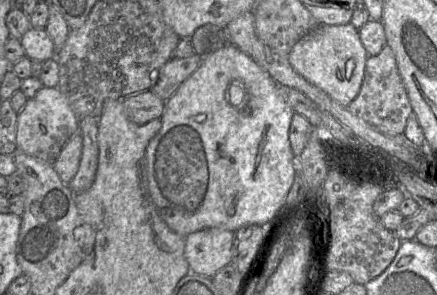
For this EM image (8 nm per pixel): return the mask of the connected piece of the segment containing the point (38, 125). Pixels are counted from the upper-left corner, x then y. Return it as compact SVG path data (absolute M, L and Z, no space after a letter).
M43 86L17 114L17 151L53 165L68 140L79 131L79 121L57 87Z

